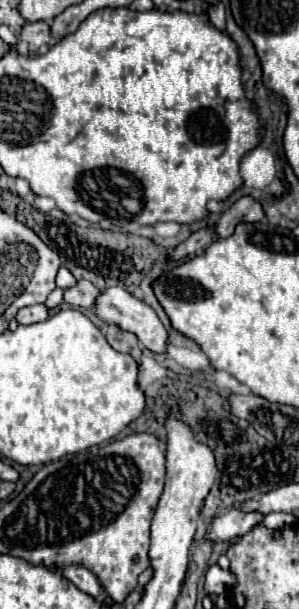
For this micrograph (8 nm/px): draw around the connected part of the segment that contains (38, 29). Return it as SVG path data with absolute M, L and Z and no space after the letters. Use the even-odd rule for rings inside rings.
M45 21L27 23L21 31L21 41L29 43L29 53L37 53L41 45L51 41L51 27Z

